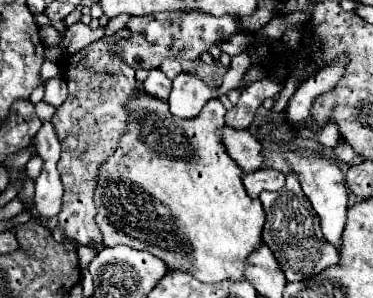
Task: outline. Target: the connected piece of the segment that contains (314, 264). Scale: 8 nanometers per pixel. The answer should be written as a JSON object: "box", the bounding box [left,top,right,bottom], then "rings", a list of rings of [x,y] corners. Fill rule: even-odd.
{"box":[260,173,338,281],"rings":[[[294,173],[286,175],[286,185],[280,191],[274,193],[260,193],[260,201],[266,213],[266,223],[262,231],[262,241],[272,249],[278,265],[282,267],[288,281],[302,281],[308,279],[320,271],[324,271],[330,265],[336,265],[338,251],[328,243],[320,231],[320,219],[312,211],[312,205],[308,203],[308,197],[300,191],[298,179]]]}

